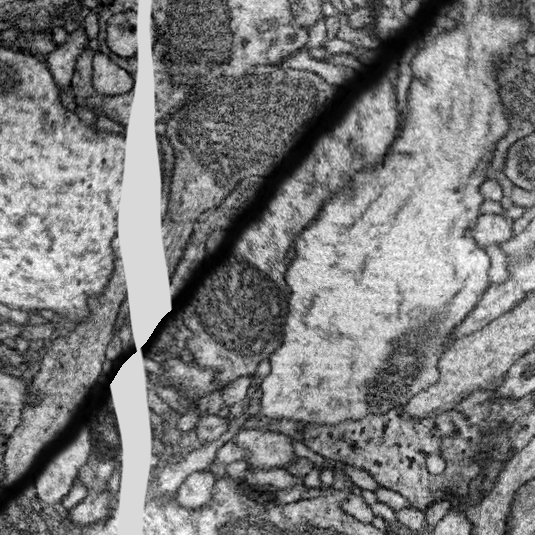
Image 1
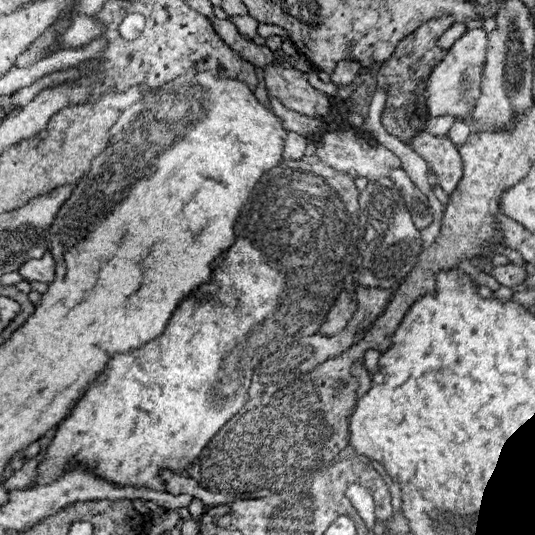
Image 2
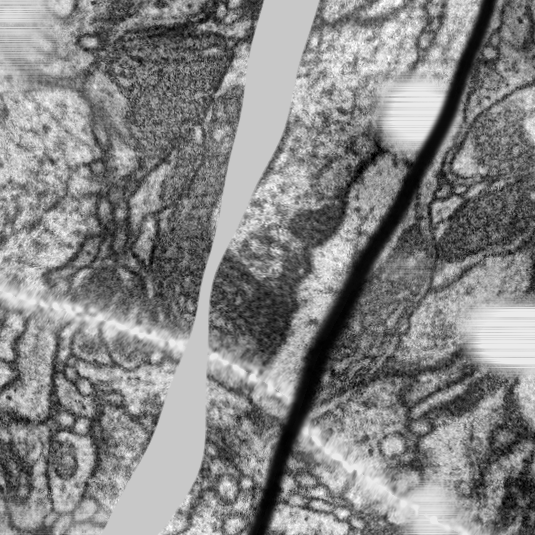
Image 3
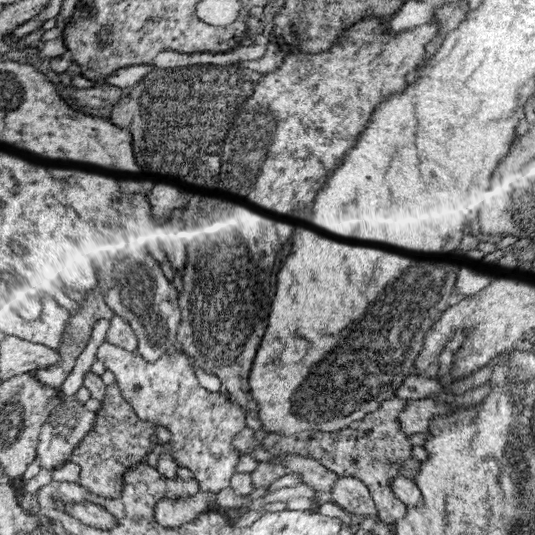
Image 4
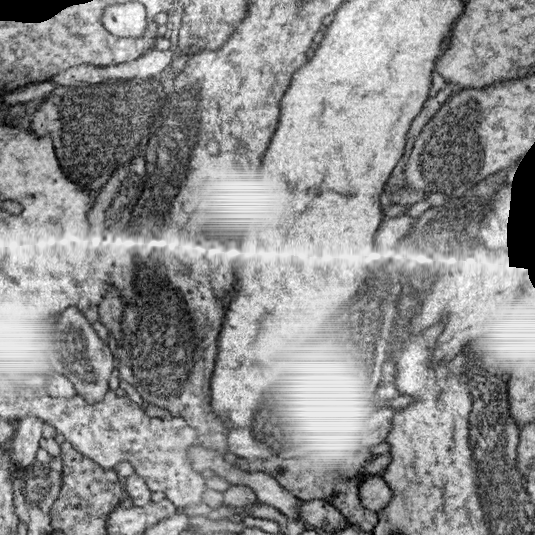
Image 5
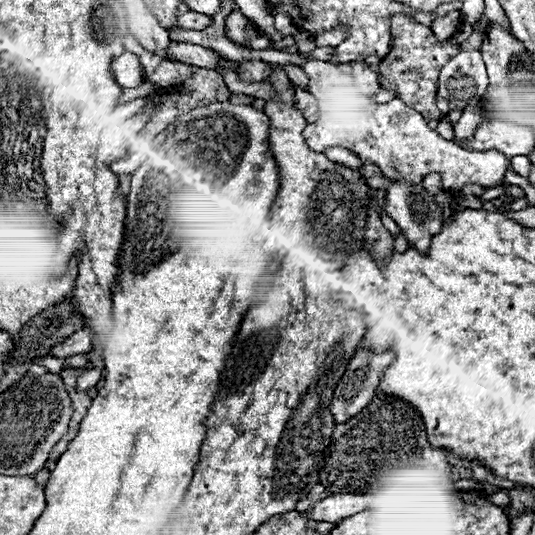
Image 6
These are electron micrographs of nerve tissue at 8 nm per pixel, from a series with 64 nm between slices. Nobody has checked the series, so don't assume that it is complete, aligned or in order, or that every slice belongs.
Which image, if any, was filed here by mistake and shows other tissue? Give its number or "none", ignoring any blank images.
none

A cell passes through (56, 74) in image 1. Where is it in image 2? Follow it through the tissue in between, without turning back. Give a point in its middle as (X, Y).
(398, 524)

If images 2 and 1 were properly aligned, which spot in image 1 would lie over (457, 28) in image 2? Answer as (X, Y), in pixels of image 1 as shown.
(67, 502)

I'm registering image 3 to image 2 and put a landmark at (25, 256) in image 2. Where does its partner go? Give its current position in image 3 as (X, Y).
(456, 223)

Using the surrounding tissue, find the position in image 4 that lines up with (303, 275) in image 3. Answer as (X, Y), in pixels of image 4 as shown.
(286, 252)

